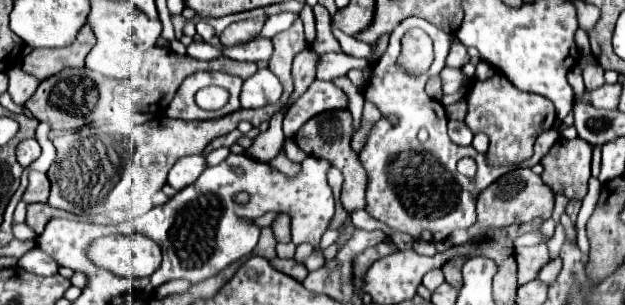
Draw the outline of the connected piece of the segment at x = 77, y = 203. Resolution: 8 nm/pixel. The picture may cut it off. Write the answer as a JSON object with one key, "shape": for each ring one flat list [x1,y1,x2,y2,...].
{"shape":[[298,19,290,29,286,31,280,31,272,37,272,43,274,43,274,55,270,57,270,71,280,79,282,87,284,87,284,93,280,97,278,103,274,105,266,105,266,107,260,107,260,109,238,109,222,119,210,119,210,121,184,121,184,119,170,119,170,117,158,117,158,119,152,119,148,123,142,123,142,125,136,125,132,127,130,131,124,131,124,133,110,133,110,129,102,129,102,127,82,127,80,131,76,133,66,133,62,137,56,137,52,143,56,147,56,159,54,163,50,165,48,169,48,179,50,179,50,197,48,197,48,205,50,207,58,207,58,209,64,209,64,211,70,211,74,215,96,215,96,213,102,213,102,211,112,211,112,209,122,209,122,211,138,211,138,213,144,213,152,207,152,201,150,197,160,191,166,183,166,175,168,171,172,169,172,165,184,157,184,155,196,155,196,153,202,153,204,147,214,139,214,137,220,137,220,135,226,135,230,133,232,129,238,127,240,121,250,121,254,127,258,127,262,121,270,121,272,115,282,109,282,105,286,105,294,85,292,85,292,75,290,75,290,69,292,69,292,59,302,51,302,49,308,49,310,43,306,41,304,37,304,29,302,29,302,21]]}

